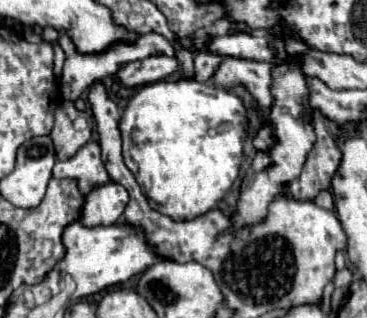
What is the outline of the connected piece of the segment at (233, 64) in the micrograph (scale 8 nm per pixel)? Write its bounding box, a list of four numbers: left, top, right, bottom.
[211,56,273,108]

